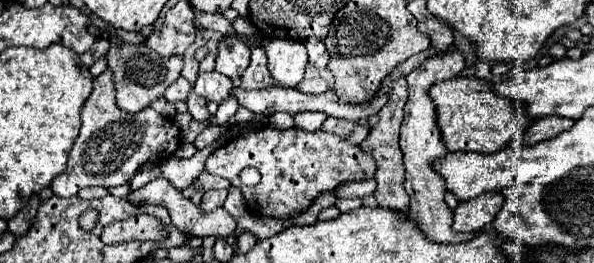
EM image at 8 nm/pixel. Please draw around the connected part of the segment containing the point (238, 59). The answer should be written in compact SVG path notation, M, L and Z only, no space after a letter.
M225 36L217 48L215 70L229 78L239 78L249 66L249 54L251 50L245 42L235 36Z

